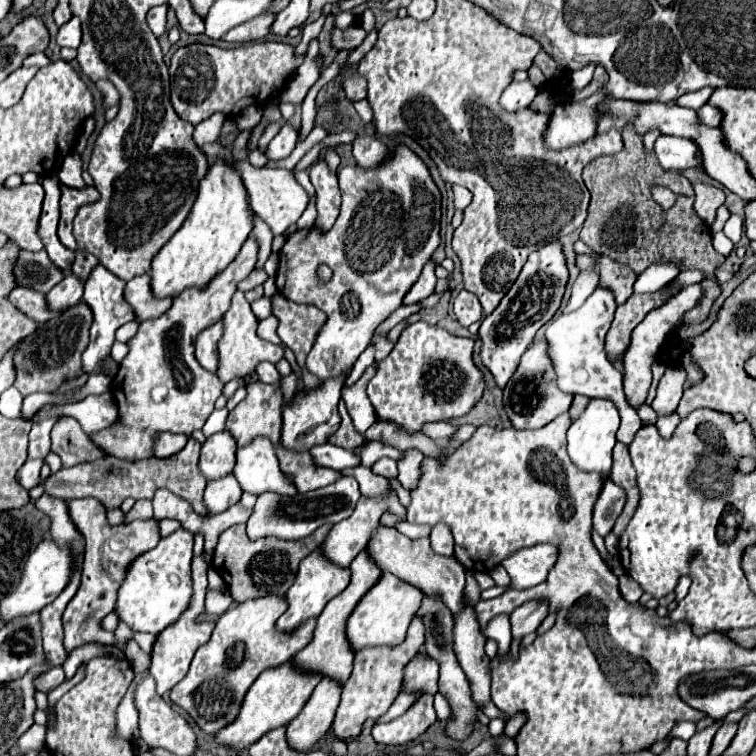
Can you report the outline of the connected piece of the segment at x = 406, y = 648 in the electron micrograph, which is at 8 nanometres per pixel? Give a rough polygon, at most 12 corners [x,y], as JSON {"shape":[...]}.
{"shape":[[426,638],[362,648],[328,732],[346,740],[388,712]]}

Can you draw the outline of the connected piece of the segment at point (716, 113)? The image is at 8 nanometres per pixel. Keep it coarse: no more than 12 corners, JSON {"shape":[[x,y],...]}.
{"shape":[[706,104],[698,110],[700,124],[720,126],[722,110]]}

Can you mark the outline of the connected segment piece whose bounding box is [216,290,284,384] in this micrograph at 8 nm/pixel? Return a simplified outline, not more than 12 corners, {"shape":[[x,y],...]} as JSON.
{"shape":[[244,292],[222,316],[216,376],[226,384],[284,350],[258,338]]}

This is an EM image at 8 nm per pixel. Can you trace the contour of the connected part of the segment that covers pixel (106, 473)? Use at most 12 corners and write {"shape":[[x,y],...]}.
{"shape":[[200,444],[162,460],[106,456],[62,468],[42,484],[50,496],[92,496],[106,510],[158,488],[202,504]]}

